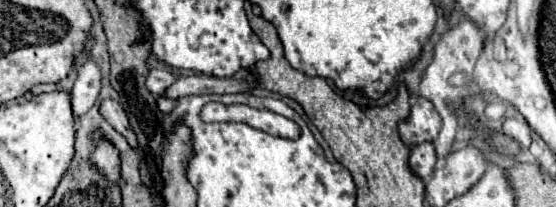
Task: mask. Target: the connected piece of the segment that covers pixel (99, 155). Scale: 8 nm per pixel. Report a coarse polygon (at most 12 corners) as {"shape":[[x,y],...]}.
{"shape":[[95,136],[93,164],[107,180],[119,180],[117,150]]}

